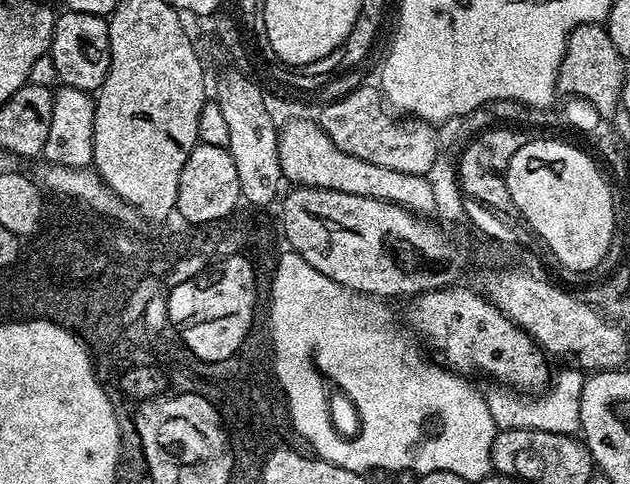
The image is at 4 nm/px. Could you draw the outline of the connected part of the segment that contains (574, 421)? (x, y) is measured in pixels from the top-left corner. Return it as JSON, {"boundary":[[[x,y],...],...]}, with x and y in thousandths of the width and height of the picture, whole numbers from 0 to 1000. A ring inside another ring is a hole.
{"boundary":[[[900,762],[889,777],[875,785],[873,798],[862,812],[835,814],[811,804],[773,810],[771,822],[778,862],[784,862],[789,884],[827,882],[867,895],[913,901],[921,890],[924,853],[924,804],[930,781],[919,762]]]}

